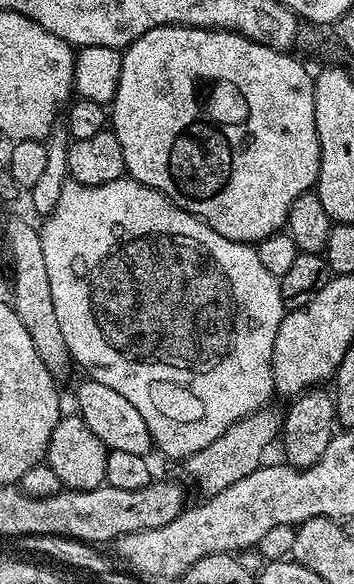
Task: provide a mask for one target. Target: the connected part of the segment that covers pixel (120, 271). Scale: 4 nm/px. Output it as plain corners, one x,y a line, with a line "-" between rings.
123,177
110,184
83,186
74,181
67,181
62,188
62,196
58,196
58,204
51,214
43,219
44,227
38,233
42,240
42,257
46,260
46,277
50,280
50,296
54,296
54,313
58,315
58,324
62,328
62,336
66,340
68,353
73,363
85,370
87,377
98,384
106,384
106,388
114,388
114,392
122,392
134,408
138,408
138,416
146,422
150,430
153,447
164,454
180,454
187,456
206,448
218,436
226,432
238,420
248,418
257,410
263,410
274,398
272,388
272,353
274,352
274,336
278,336
278,324
282,324
286,313
280,295
280,280
266,268
262,268
262,260
258,260
256,246
246,242
226,240
226,236
218,236
214,228
210,228
201,220
186,212
181,206
175,206
162,192
150,188
146,184

